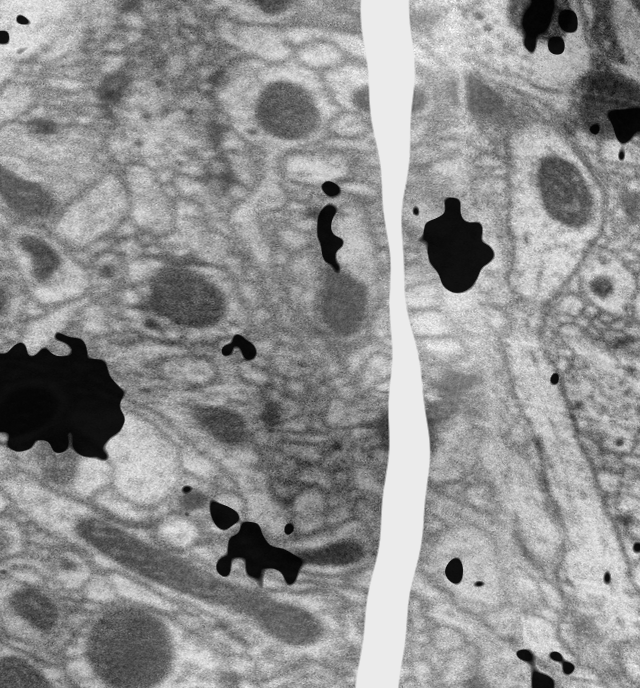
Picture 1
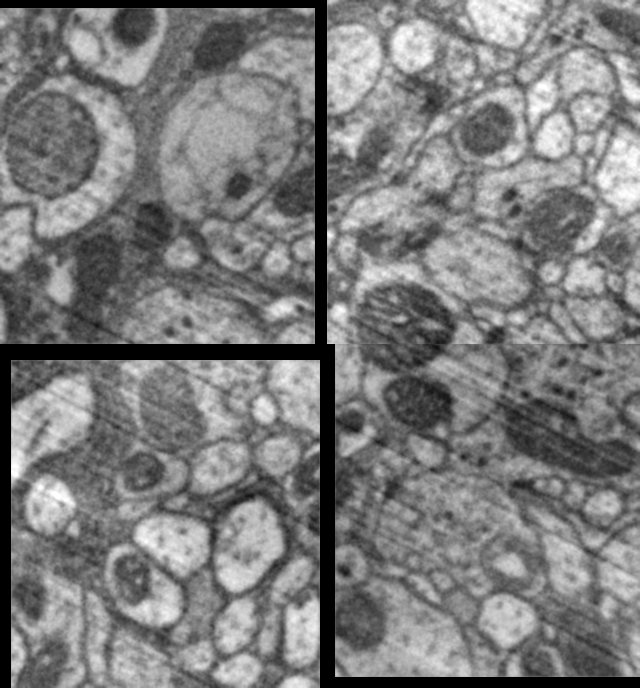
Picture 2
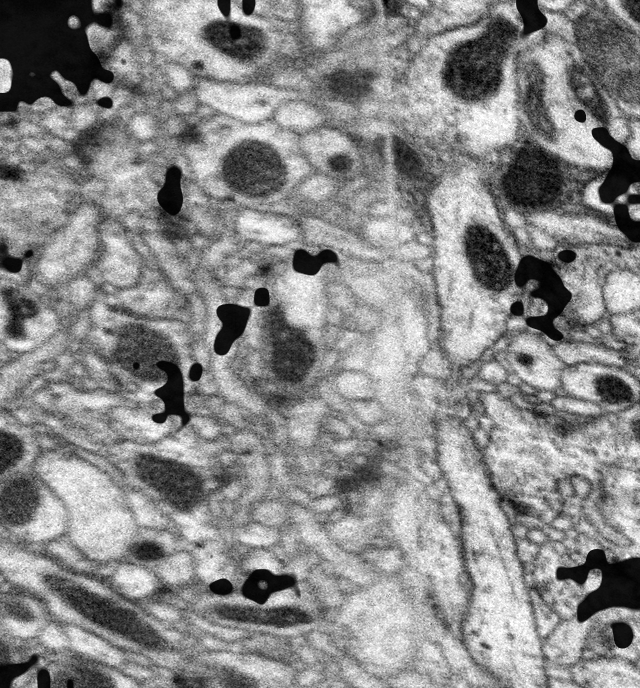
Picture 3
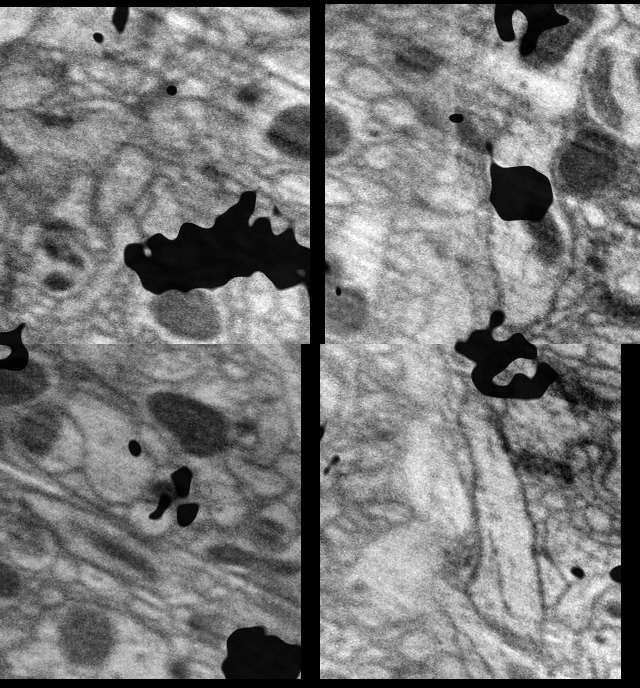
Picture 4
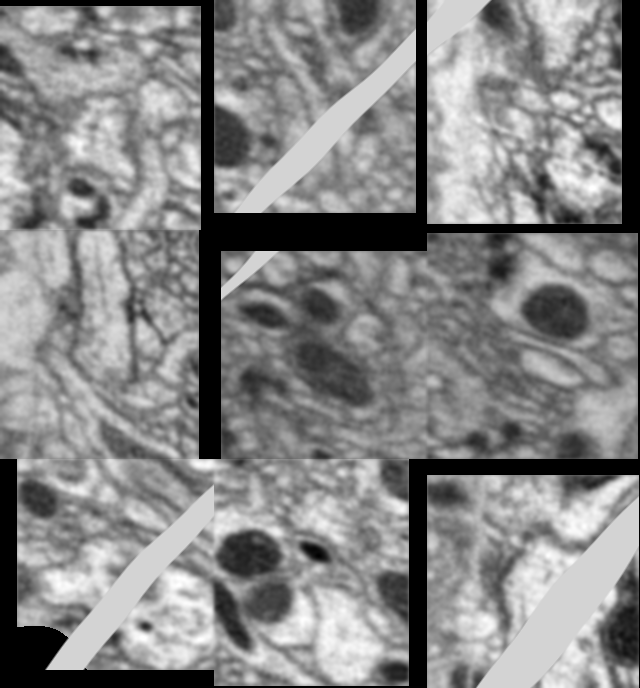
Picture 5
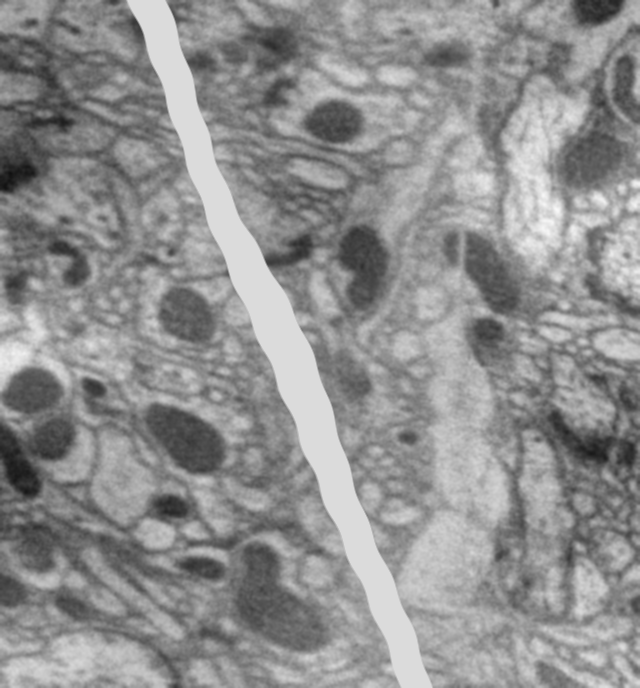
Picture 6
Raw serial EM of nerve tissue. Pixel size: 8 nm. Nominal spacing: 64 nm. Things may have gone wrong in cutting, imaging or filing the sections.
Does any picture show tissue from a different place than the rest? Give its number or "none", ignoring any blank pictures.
2

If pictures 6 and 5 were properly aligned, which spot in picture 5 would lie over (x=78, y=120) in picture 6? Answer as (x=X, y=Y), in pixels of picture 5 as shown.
(x=109, y=54)

